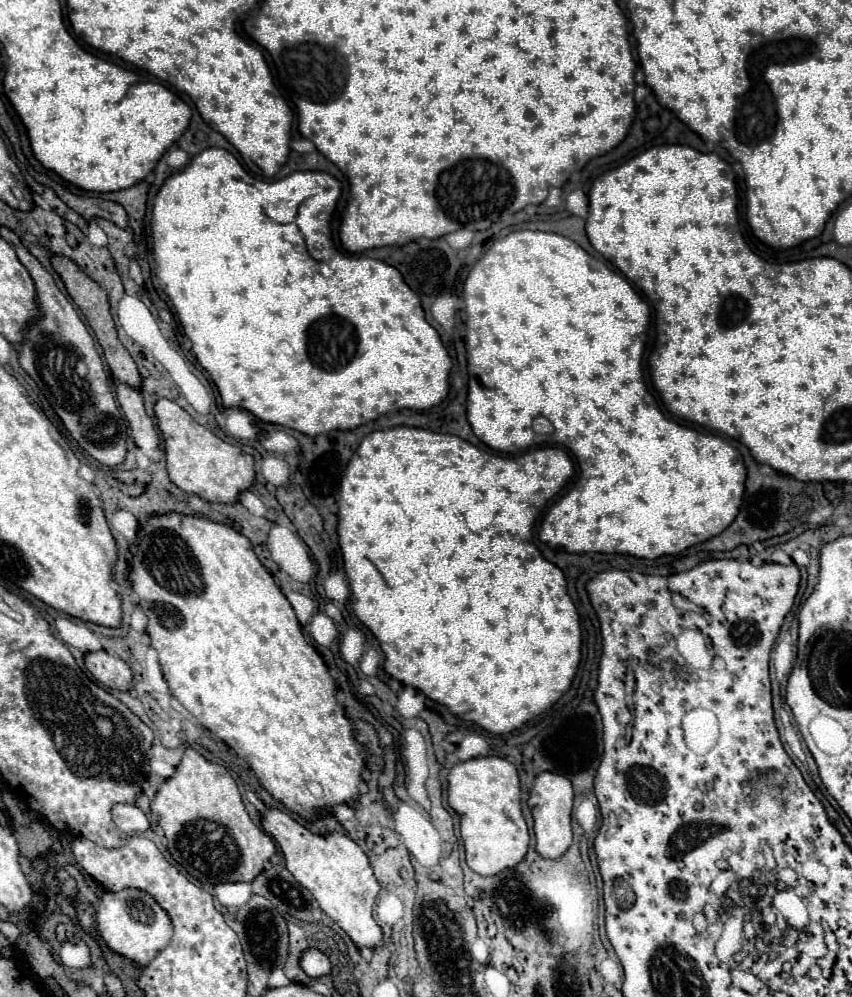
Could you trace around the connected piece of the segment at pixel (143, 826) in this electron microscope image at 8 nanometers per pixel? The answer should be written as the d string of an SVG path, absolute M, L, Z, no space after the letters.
M117 804L113 808L113 820L115 820L117 828L121 832L125 832L127 836L141 834L141 832L149 830L149 826L151 826L147 816L135 804Z

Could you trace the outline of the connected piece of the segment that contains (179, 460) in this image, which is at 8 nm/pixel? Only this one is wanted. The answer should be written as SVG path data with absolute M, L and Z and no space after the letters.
M157 400L155 416L159 430L165 438L167 452L167 472L169 478L185 492L197 494L207 502L225 502L235 504L237 496L249 490L255 482L255 460L251 454L245 454L239 446L233 446L205 426L197 424L179 404L173 400Z

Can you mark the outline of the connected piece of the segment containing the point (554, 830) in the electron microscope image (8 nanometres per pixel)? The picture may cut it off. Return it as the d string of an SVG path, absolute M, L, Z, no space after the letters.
M541 772L535 778L535 784L531 788L529 796L529 808L535 818L535 850L543 858L559 858L573 842L573 830L571 830L571 808L573 808L573 784L569 778L555 774L555 772Z

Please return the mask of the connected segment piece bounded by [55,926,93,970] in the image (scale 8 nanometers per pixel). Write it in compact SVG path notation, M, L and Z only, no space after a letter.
M59 926L59 930L55 930L55 932L57 932L57 940L61 942L59 956L61 956L63 966L73 968L73 970L79 970L79 968L91 968L91 966L93 966L89 946L87 946L83 940L71 942L71 940L67 938L67 934L65 934L65 926Z

